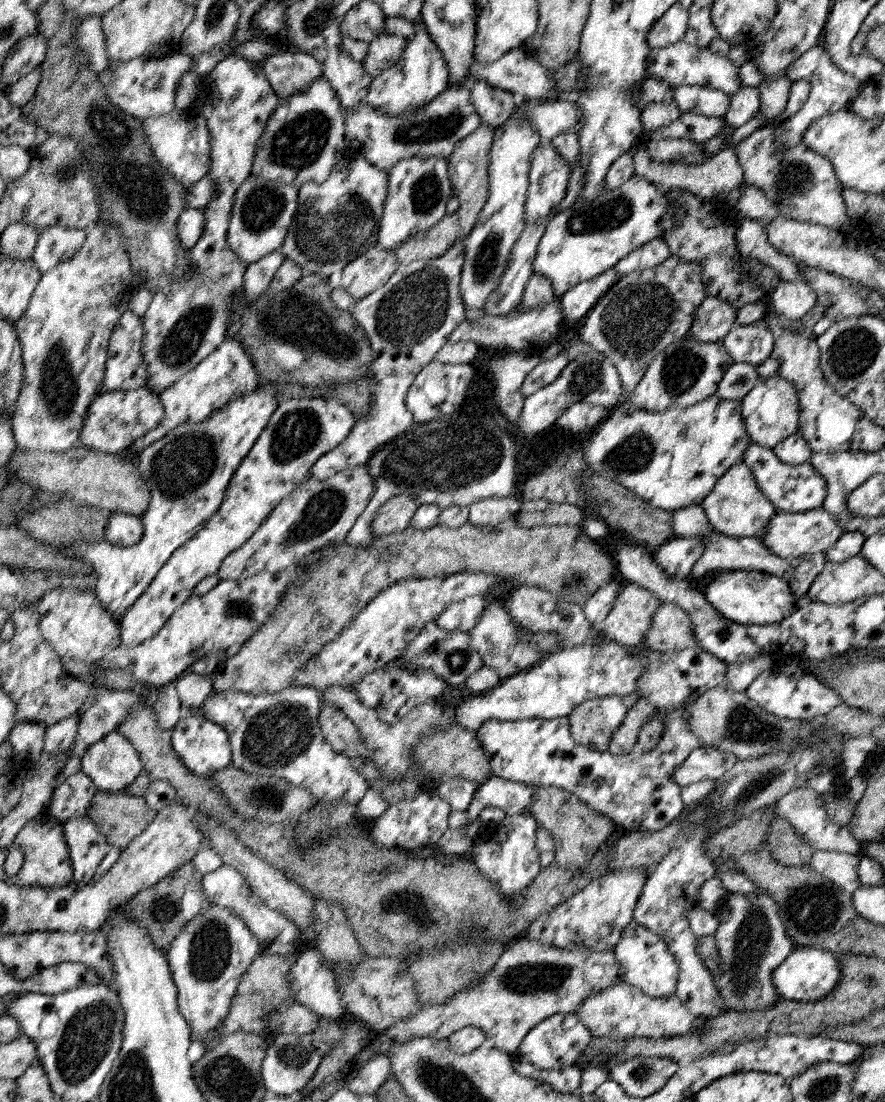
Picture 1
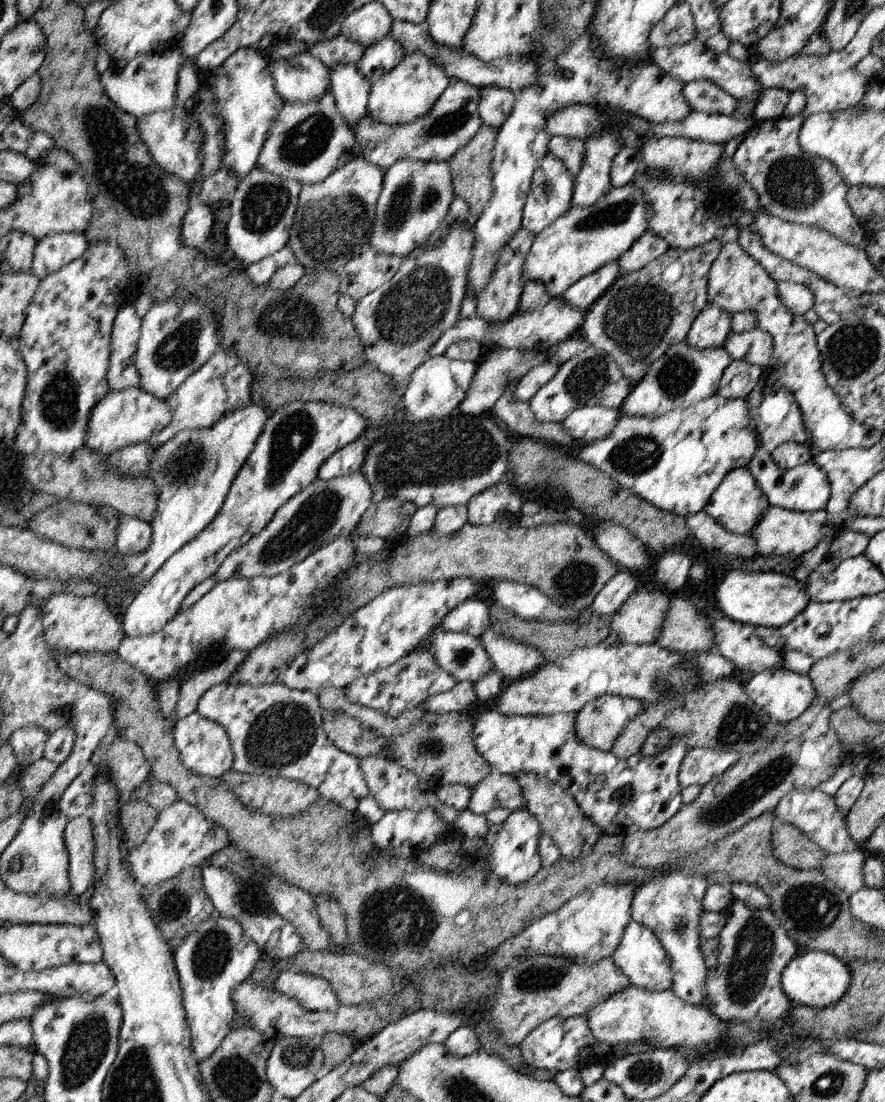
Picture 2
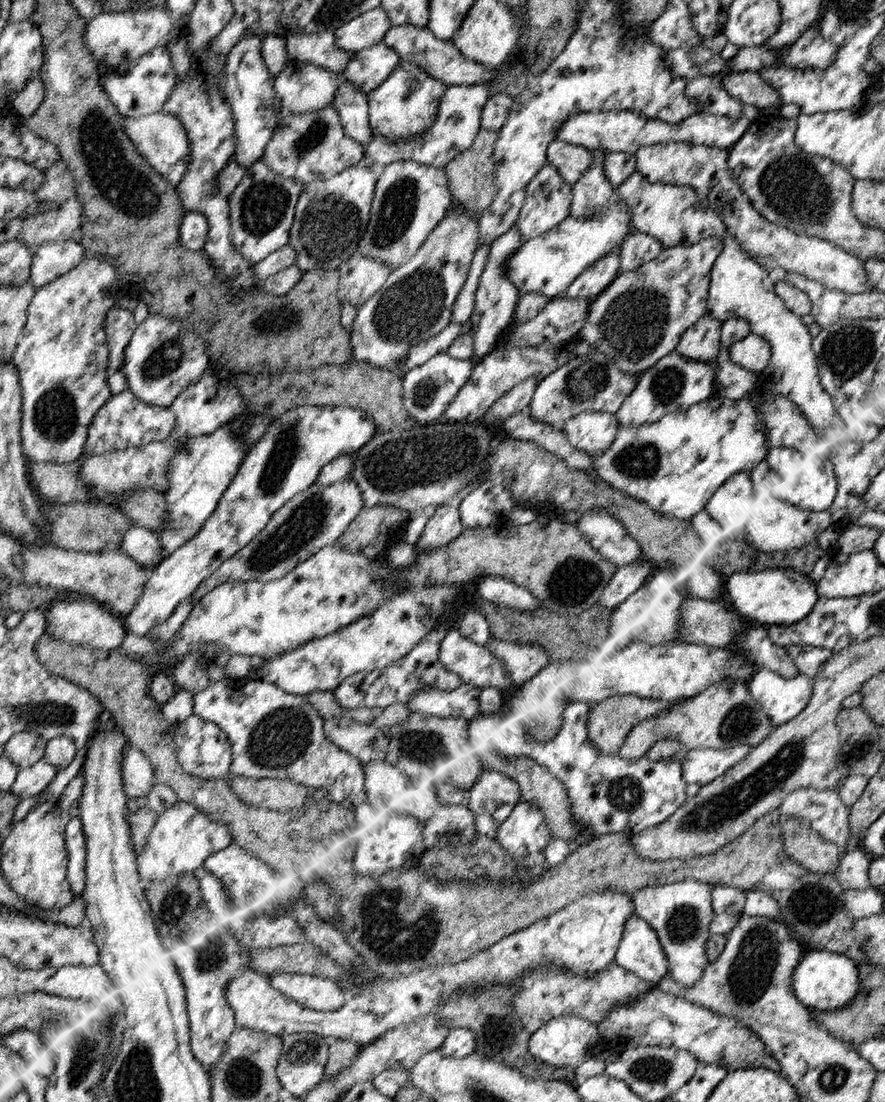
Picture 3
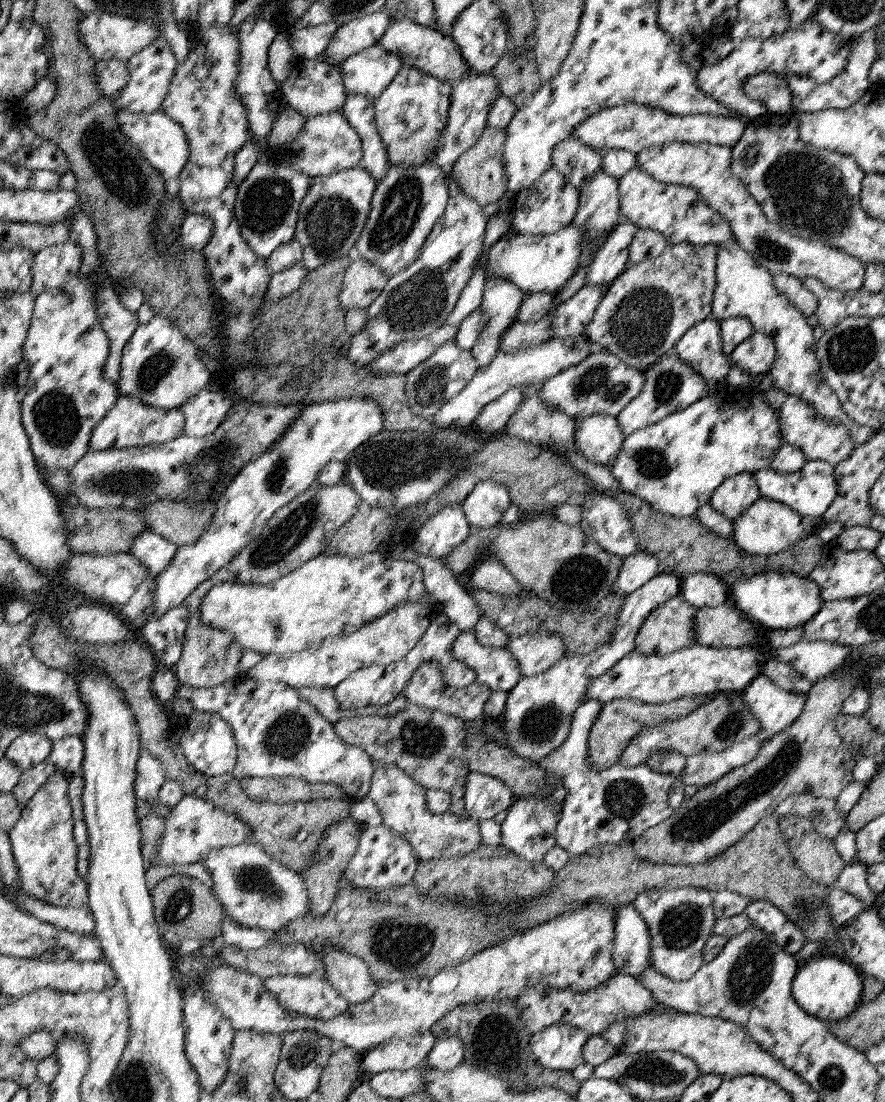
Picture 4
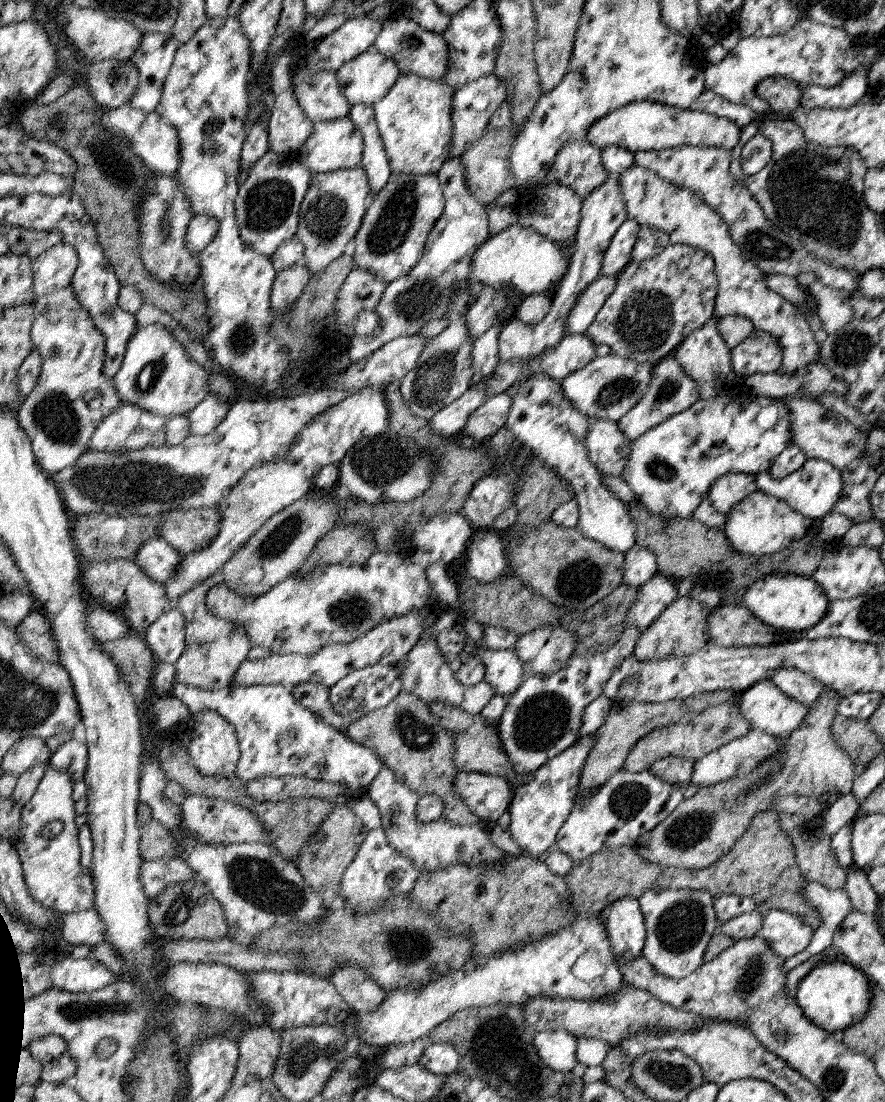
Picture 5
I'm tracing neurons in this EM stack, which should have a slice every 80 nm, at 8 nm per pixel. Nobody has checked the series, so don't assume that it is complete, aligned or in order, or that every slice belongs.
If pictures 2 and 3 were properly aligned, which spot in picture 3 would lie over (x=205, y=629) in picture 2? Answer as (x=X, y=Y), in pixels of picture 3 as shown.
(x=202, y=632)

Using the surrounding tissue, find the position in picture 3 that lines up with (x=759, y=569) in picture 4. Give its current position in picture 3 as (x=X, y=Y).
(x=762, y=566)

